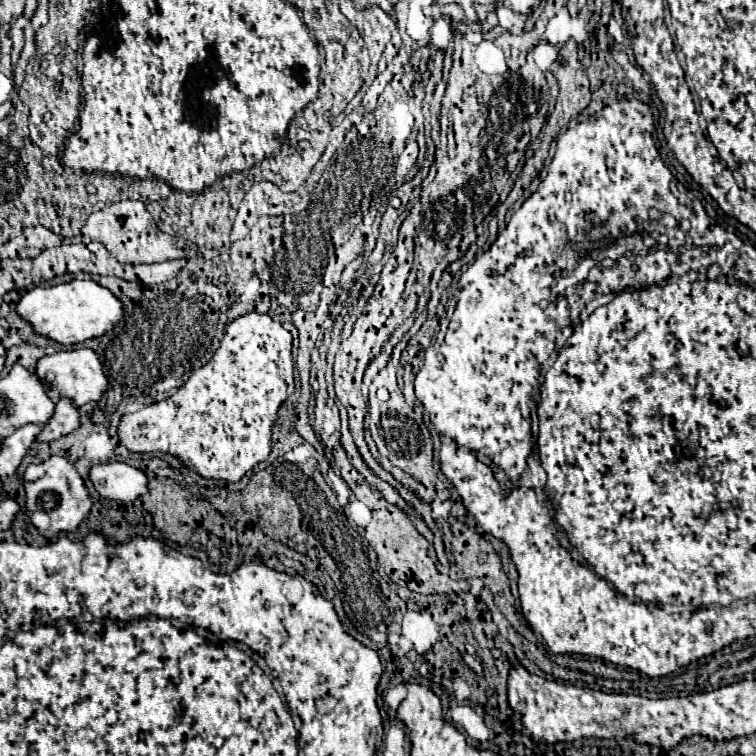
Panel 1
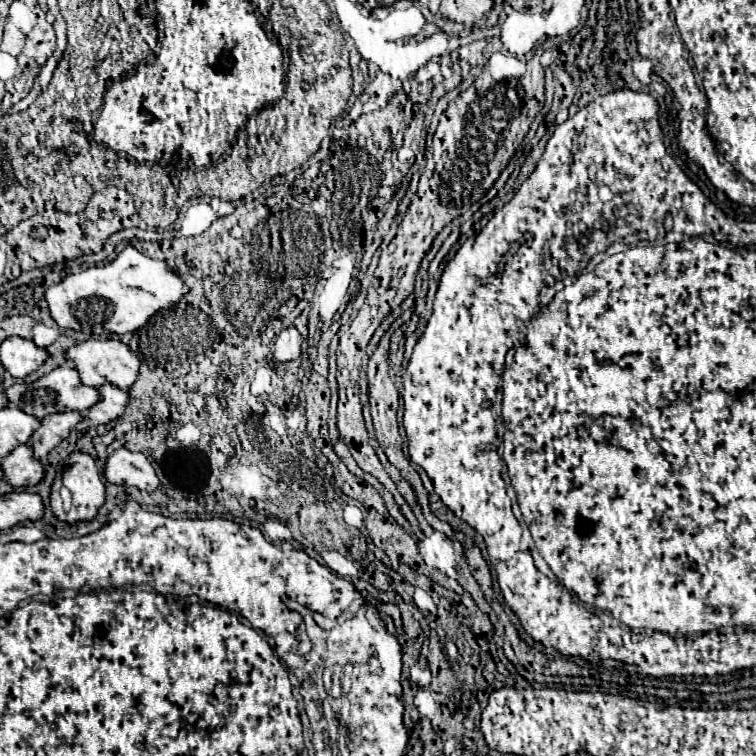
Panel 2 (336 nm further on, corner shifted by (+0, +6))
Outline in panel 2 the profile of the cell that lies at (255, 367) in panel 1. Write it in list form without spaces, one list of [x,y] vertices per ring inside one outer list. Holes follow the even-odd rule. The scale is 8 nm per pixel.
[[[295,326],[285,328],[275,338],[275,358],[281,362],[295,360],[301,354],[301,344],[303,344],[303,336],[297,332],[297,328]]]

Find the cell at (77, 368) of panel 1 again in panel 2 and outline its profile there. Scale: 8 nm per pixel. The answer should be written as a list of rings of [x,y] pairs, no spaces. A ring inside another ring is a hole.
[[[109,338],[109,340],[85,340],[73,348],[67,350],[67,360],[71,360],[83,380],[83,384],[87,386],[93,386],[93,388],[99,388],[107,382],[127,390],[133,386],[137,374],[139,374],[139,358],[137,354],[127,346],[123,344],[121,340],[115,340],[115,338]]]

